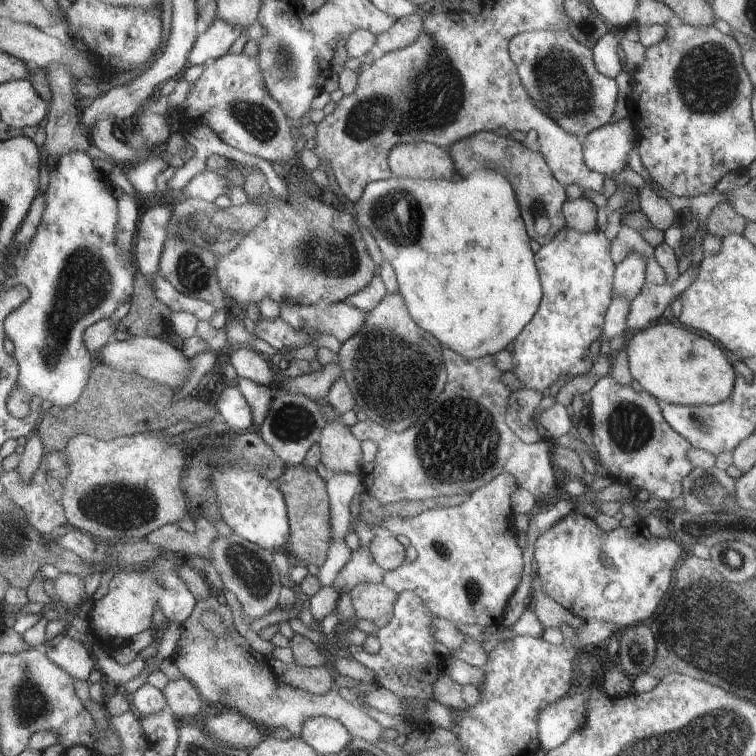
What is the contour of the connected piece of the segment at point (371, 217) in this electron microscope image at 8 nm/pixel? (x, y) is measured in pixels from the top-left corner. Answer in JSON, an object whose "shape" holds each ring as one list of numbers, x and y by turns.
{"shape":[[490,167,472,171,468,176,458,178,456,181,444,179,411,179,408,177,392,176,389,179,373,181,365,188,360,199,352,203,353,212,359,219,359,224,373,234,376,244,384,260,388,261,397,273,397,281,400,286,399,294,405,299,410,314,419,326,437,337,444,349,450,349,461,353,467,359,481,359,492,357,496,352,504,350,520,331,533,320,544,298,544,288,540,288,541,278,537,266,534,266,534,252,530,250,530,238,524,228,524,217,520,216,520,208,516,202,511,182,504,178,504,174,498,174,498,170]]}

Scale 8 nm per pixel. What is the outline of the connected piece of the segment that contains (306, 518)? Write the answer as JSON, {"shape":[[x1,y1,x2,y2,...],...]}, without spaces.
{"shape":[[300,463,286,466,277,479,281,493,289,505,290,548,297,558,321,567,328,558,328,546,332,543,330,505,326,494,327,484,316,470]]}

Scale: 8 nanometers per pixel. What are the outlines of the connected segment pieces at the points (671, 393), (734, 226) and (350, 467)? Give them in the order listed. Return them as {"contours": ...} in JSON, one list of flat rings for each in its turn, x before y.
{"contours":[[[664,320,634,334,628,342,627,357,633,380,638,380,643,390,657,397,660,402,673,405,713,405,728,399,736,386,736,374,726,354,712,340,678,326,677,321]],[[720,203,713,208,708,218,706,232,722,238,729,234,743,236,747,222,730,203]],[[327,422,322,429,321,437,317,442,321,448,321,462,330,472,333,473,350,473,351,475,360,474,360,442,353,435,352,428,349,428,343,422]]]}

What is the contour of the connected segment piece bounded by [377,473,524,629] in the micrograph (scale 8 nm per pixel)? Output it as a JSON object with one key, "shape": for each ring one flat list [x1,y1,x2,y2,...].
{"shape":[[504,473,471,492,462,504,450,508,430,509,410,518,386,517,379,523,377,532,404,534,411,540,411,545,419,556,415,562,405,562,398,569,385,571,382,584,397,593,405,590,417,592,436,617,458,624,480,624,484,629,488,626,501,626,504,610,508,606,510,596,518,588,520,574,524,568,522,560,524,552,518,544,514,544,514,530,512,530,513,504,510,504,510,496,513,496,517,488,517,479]]}

